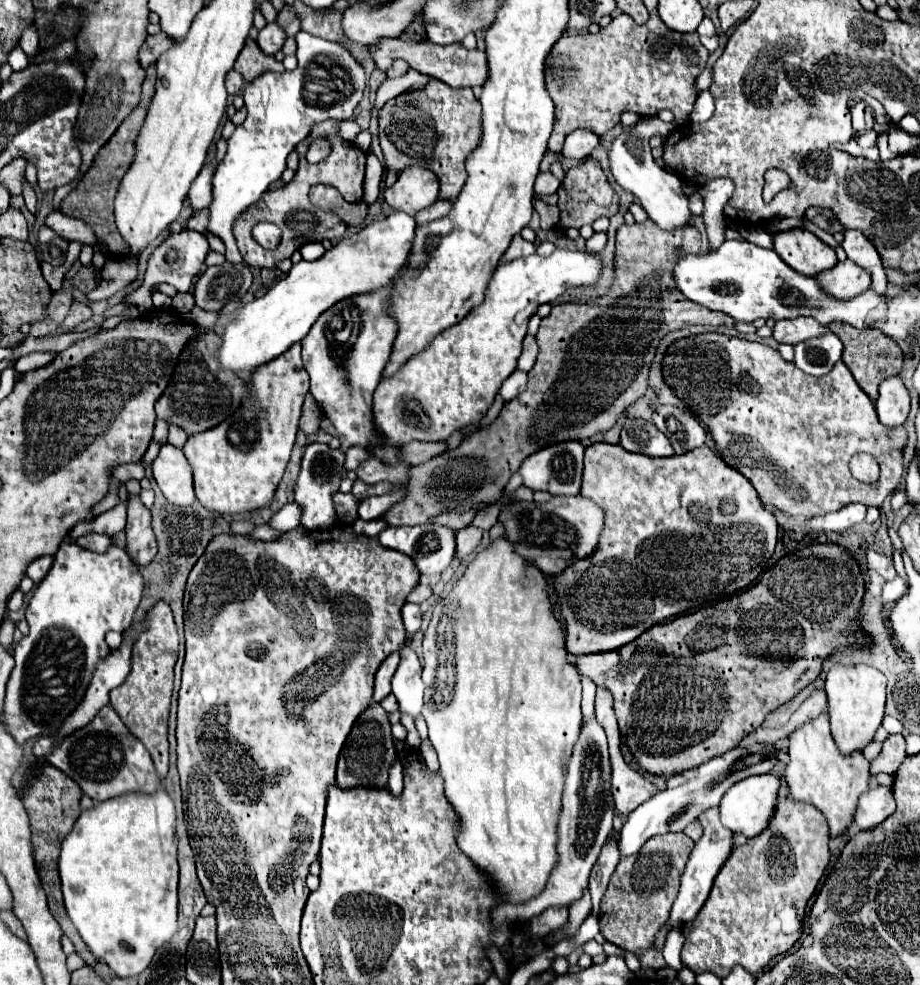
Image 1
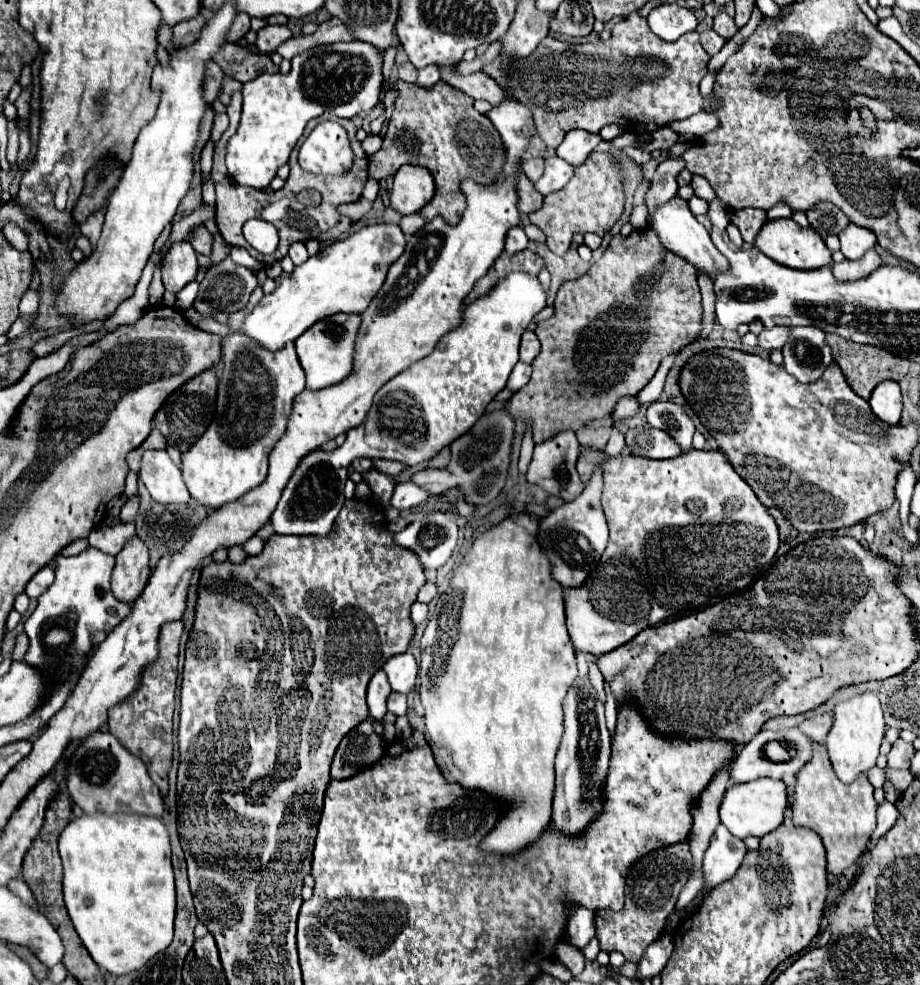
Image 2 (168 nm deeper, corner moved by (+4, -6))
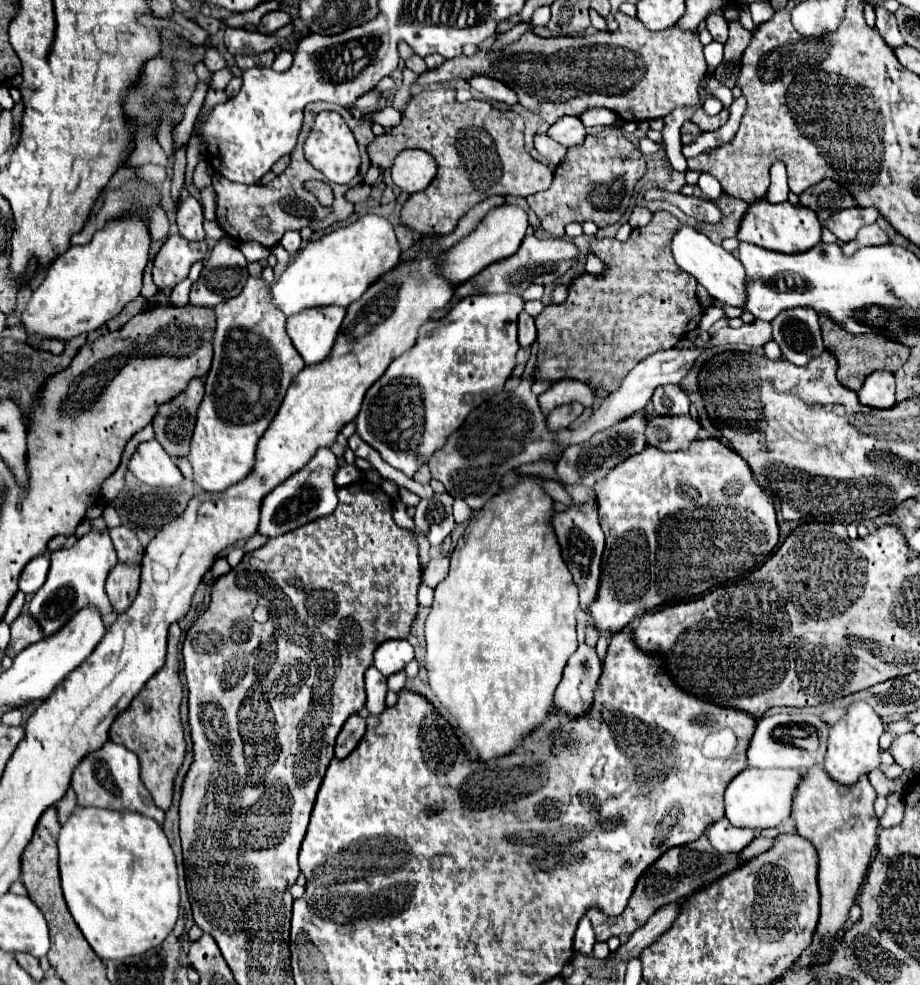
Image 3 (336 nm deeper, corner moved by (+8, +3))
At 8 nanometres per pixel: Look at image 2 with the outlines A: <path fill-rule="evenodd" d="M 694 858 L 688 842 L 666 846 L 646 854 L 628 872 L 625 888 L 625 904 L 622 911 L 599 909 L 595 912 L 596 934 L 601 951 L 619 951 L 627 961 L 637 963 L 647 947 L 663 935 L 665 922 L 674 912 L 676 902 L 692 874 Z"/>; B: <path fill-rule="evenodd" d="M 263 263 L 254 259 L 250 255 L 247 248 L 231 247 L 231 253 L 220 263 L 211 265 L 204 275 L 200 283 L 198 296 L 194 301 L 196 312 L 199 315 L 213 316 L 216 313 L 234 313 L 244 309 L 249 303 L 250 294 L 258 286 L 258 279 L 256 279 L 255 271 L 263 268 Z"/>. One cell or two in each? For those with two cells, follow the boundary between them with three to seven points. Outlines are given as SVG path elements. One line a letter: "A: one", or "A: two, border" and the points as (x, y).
A: one
B: two, border (230, 255), (236, 263), (243, 264), (254, 272)

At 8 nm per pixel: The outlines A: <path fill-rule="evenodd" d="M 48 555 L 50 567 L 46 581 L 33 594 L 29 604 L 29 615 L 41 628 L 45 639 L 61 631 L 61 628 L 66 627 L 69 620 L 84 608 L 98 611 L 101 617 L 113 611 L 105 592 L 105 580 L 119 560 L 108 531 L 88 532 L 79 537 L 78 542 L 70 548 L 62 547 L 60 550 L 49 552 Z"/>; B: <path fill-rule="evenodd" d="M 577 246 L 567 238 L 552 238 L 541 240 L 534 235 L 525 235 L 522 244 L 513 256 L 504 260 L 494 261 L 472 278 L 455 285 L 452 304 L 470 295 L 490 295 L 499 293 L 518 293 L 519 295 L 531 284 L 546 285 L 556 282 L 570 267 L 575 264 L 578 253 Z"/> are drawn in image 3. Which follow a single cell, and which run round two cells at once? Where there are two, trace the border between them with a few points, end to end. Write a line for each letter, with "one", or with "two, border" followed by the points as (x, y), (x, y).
A: one
B: one

